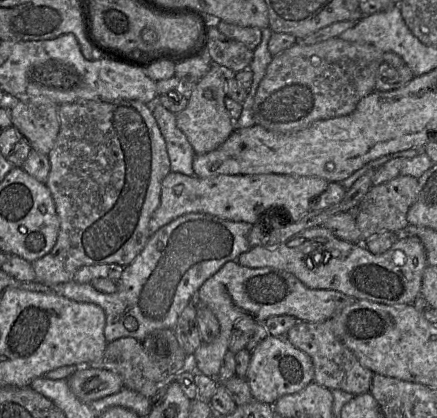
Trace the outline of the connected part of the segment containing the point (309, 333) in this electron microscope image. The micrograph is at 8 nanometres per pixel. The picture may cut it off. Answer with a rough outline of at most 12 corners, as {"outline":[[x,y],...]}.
{"outline":[[330,319],[284,338],[311,358],[314,381],[353,395],[374,373],[335,336]]}

